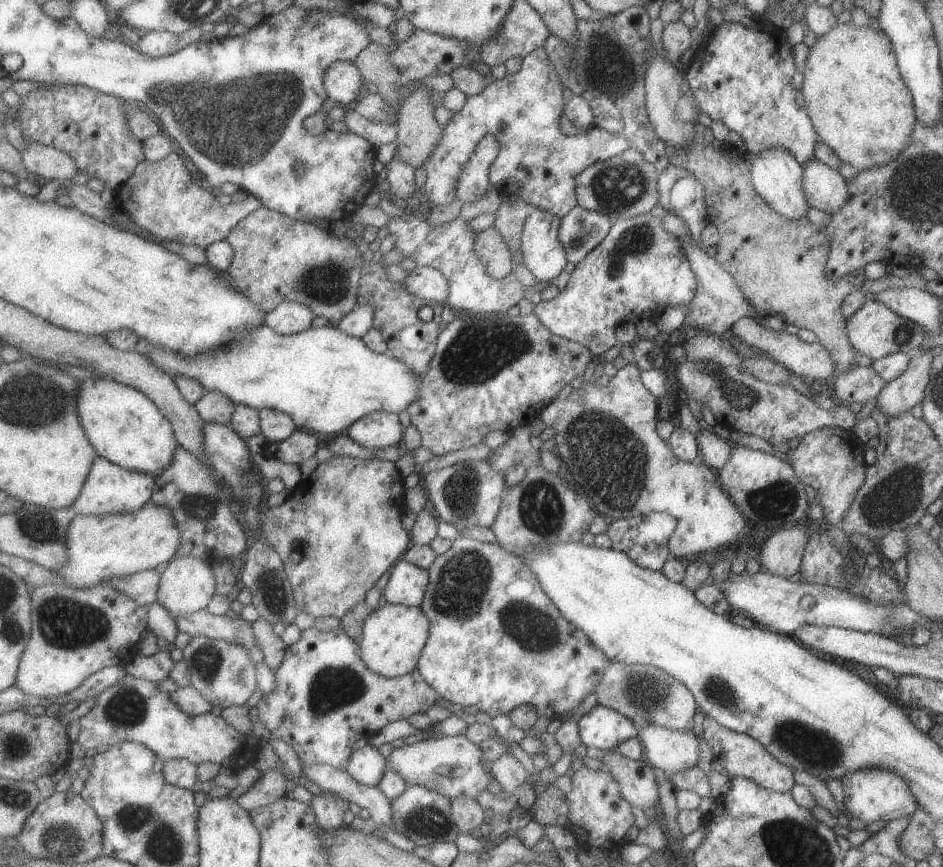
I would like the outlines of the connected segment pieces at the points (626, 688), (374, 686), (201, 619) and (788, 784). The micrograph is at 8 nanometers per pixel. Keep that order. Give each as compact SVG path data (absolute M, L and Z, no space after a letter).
M609 663L593 694L597 704L619 711L638 727L657 725L694 734L696 726L693 722L699 721L696 715L698 706L692 692L689 692L684 684L679 683L668 672L651 665Z
M341 626L330 631L310 628L302 631L300 639L287 647L283 664L276 670L275 688L262 695L254 713L269 731L270 736L290 745L303 766L326 764L348 770L353 746L369 736L381 732L389 722L408 720L417 713L425 713L442 696L425 680L419 668L399 678L387 678L373 672L362 656L360 643L350 637Z
M208 608L191 615L173 618L180 632L191 637L225 639L247 647L256 663L265 662L265 653L257 642L254 626L245 619L233 619L225 615L214 615Z
M707 715L702 716L700 719L702 724L700 733L712 750L713 759L719 760L724 774L727 774L729 777L739 775L776 793L789 792L795 783L792 770L777 762L775 757L771 756L758 740L751 738L745 733L729 730L725 726L717 724L716 720Z

